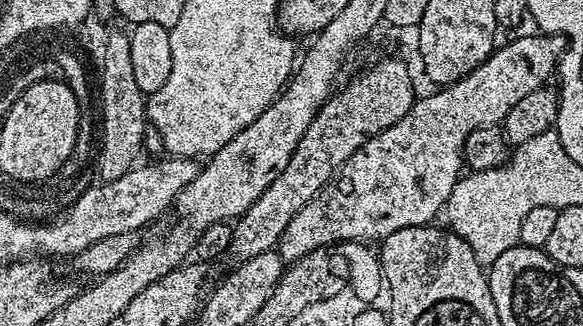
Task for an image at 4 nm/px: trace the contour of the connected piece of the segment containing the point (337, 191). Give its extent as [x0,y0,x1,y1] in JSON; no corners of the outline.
[278,32,566,264]

